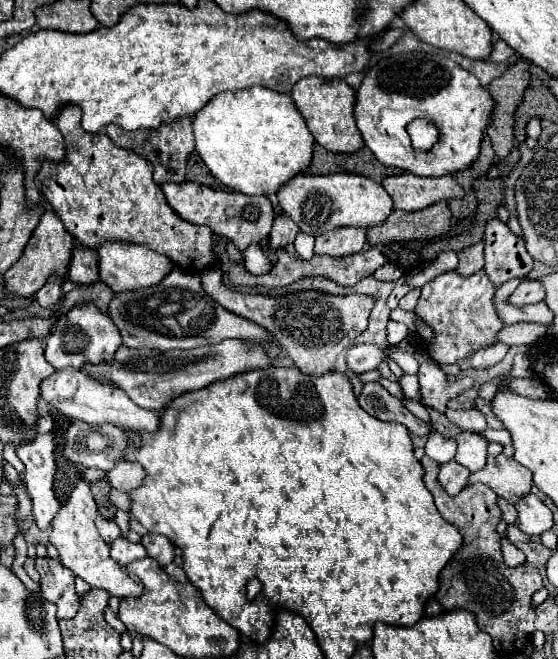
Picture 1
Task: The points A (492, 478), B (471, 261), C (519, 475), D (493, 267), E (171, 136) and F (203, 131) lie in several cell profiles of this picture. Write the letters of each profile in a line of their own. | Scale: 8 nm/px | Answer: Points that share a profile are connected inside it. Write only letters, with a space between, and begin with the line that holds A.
A C
B
D
E
F

